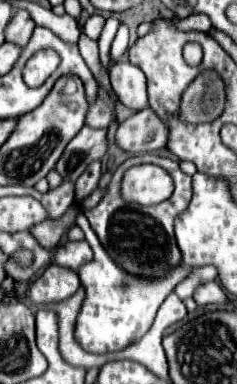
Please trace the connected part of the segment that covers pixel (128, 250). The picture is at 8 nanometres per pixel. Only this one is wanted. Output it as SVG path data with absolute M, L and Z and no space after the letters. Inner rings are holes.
M142 154L142 156L134 156L128 158L124 164L118 166L118 170L112 176L112 182L108 184L108 194L100 200L98 206L86 210L86 218L92 226L92 230L96 232L96 236L100 238L100 242L104 244L104 248L108 250L108 254L126 270L132 274L140 274L140 276L148 276L148 278L158 278L164 272L168 272L168 268L174 268L176 264L180 264L180 250L176 246L174 240L174 218L176 214L180 214L188 202L192 198L192 188L190 188L190 176L186 176L176 160L170 158L162 158L156 154ZM136 164L158 164L162 168L166 168L166 172L174 178L174 194L166 200L160 202L156 206L140 206L140 204L132 204L126 202L120 196L120 180L124 176L124 172L130 166Z

